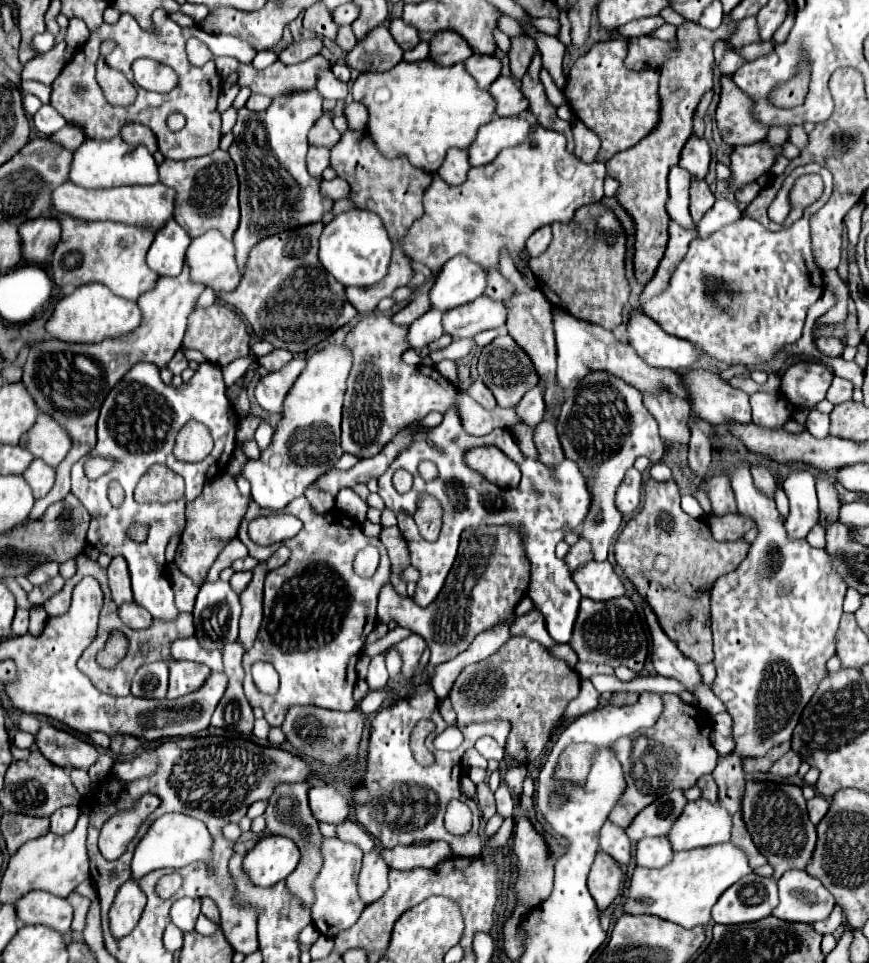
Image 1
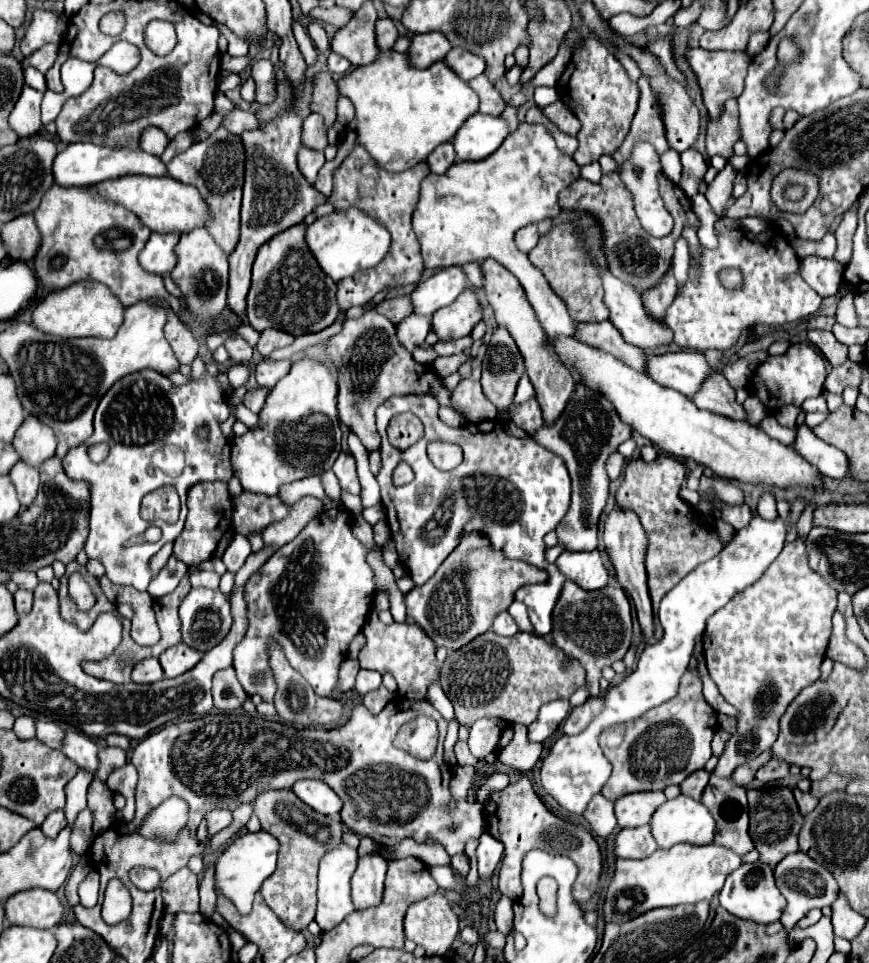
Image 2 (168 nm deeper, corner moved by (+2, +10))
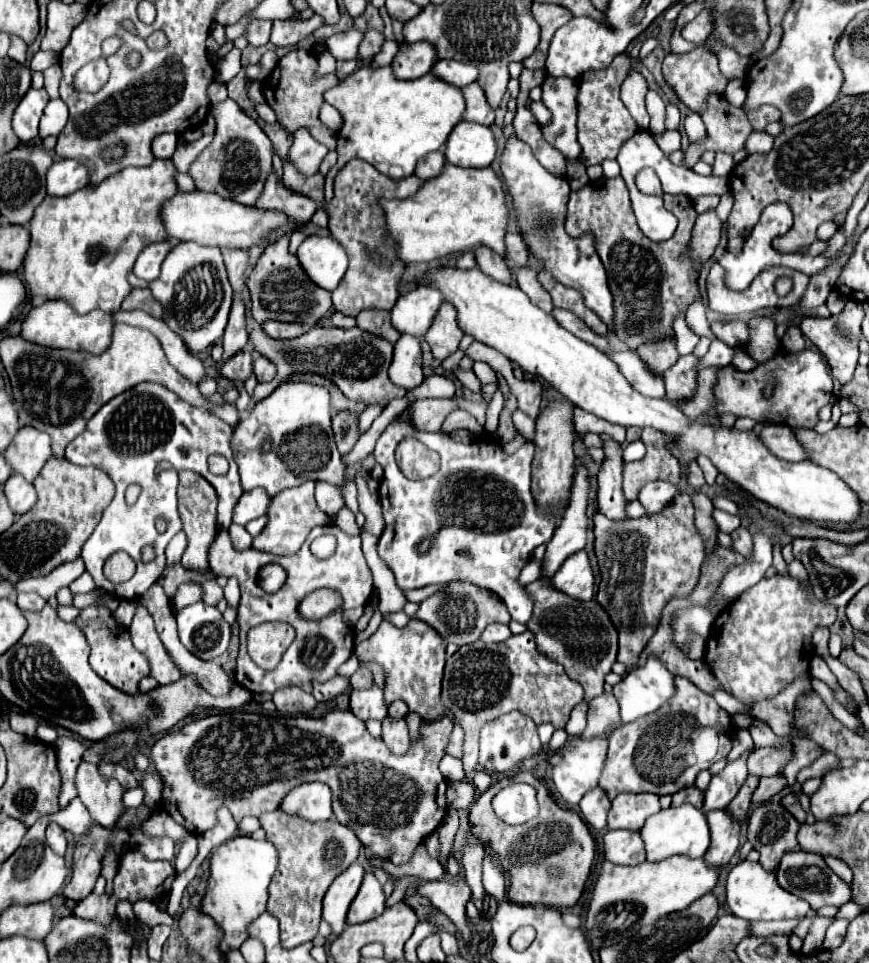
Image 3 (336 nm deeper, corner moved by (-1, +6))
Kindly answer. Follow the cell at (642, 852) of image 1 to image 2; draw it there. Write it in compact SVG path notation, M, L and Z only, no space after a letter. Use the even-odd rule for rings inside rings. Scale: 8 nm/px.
M649 826L623 828L615 838L615 854L619 858L645 858L651 856L657 848L657 842Z

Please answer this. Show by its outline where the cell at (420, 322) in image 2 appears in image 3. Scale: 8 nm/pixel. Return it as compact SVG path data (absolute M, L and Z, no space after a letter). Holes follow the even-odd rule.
M400 336L398 338L388 374L396 386L402 386L406 390L412 390L422 384L424 374L422 374L420 338L416 338L416 336Z

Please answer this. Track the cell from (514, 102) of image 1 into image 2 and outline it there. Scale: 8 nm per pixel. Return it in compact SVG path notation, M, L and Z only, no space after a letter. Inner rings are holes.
M477 76L469 82L469 86L479 94L481 98L481 106L479 106L479 112L485 112L485 114L493 114L493 116L499 116L505 108L507 108L507 102L501 98L501 92L495 88L495 84L485 76Z

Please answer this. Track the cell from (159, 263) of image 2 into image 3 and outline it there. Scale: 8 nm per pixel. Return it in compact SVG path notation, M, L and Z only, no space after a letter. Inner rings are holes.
M160 242L160 244L150 244L140 252L136 264L134 264L134 274L146 282L152 282L160 276L160 264L170 252L170 242Z

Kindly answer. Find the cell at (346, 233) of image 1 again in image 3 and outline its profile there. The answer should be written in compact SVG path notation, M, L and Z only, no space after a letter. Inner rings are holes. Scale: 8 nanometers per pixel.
M306 238L300 244L296 258L308 278L328 292L332 292L340 284L348 268L348 256L334 238Z

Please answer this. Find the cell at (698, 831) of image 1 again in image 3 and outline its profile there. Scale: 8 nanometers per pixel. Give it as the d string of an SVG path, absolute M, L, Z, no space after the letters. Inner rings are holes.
M690 804L660 810L658 814L650 816L644 822L640 836L644 840L644 850L646 850L648 862L658 862L658 860L670 858L674 854L684 854L684 856L690 856L690 858L702 858L704 852L710 846L710 830L708 830L708 824L706 824L706 816L704 816L702 810L692 808Z

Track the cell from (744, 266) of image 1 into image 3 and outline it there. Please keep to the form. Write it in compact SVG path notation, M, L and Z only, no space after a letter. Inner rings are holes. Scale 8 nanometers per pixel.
M715 263L711 266L708 274L708 296L710 296L710 306L712 310L720 312L720 314L728 314L728 316L738 316L738 314L754 314L758 312L760 308L790 308L794 304L800 304L800 298L808 286L808 276L804 276L802 272L794 272L790 268L768 268L768 270L762 270L754 282L742 290L742 292L736 292L736 290L730 290L726 284L724 284L724 269ZM782 276L788 276L792 280L792 290L784 296L784 298L776 298L776 292L774 292L774 284L776 284L776 278L782 278Z

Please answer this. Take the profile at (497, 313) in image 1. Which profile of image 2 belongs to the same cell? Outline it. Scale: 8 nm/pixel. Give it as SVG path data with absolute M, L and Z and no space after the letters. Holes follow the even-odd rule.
M465 290L453 304L433 314L433 330L441 340L463 338L483 320L483 308L473 290Z

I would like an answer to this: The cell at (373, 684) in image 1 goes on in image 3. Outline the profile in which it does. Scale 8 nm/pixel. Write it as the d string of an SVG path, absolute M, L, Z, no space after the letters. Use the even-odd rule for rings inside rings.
M378 686L368 690L352 690L350 692L350 712L366 722L366 720L384 720L388 708L384 708L384 696Z

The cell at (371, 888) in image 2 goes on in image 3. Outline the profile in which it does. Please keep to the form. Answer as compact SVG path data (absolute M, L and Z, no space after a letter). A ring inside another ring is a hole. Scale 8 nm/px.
M366 872L360 892L356 894L356 898L350 904L346 924L360 924L360 922L380 916L384 912L384 902L386 902L386 896L384 896L380 882L376 880L374 874Z

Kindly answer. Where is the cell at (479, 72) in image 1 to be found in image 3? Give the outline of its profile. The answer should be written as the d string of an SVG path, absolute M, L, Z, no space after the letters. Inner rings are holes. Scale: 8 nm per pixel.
M436 60L436 64L432 66L430 74L434 74L436 78L454 84L458 88L468 86L476 80L478 70L472 64L466 62L456 62L456 60Z

